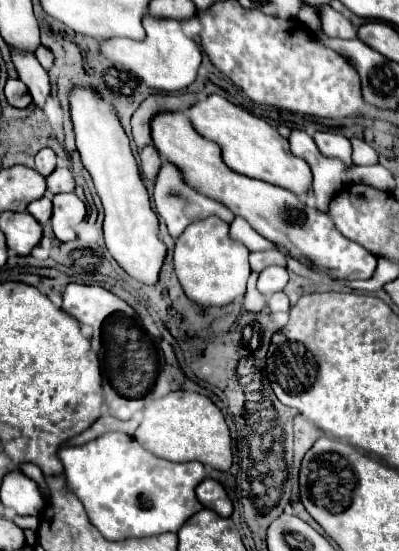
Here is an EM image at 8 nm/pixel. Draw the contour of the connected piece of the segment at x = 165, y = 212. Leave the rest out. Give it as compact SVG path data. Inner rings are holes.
M163 160L163 166L161 166L159 174L157 174L155 190L153 190L153 198L155 198L157 214L165 220L171 238L177 238L177 236L179 236L179 234L181 234L193 220L201 220L201 218L207 218L207 216L211 216L211 214L219 216L219 218L225 220L225 222L231 222L231 220L233 220L233 212L231 212L227 206L223 206L221 202L211 200L211 198L199 194L197 190L193 190L193 188L187 184L187 180L183 178L181 170L179 170L175 164L167 162L167 160ZM191 206L197 206L199 210L189 210Z

